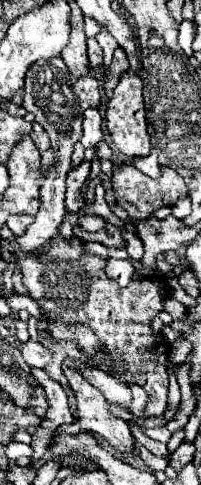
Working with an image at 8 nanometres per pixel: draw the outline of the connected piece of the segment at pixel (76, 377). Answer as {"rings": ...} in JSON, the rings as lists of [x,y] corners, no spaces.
{"rings":[[[62,363],[62,371],[76,393],[78,401],[78,417],[80,417],[80,429],[82,431],[94,431],[102,435],[116,451],[132,451],[132,435],[126,421],[116,419],[110,413],[110,405],[104,399],[104,395],[92,387],[80,373],[76,373],[72,367]]]}

